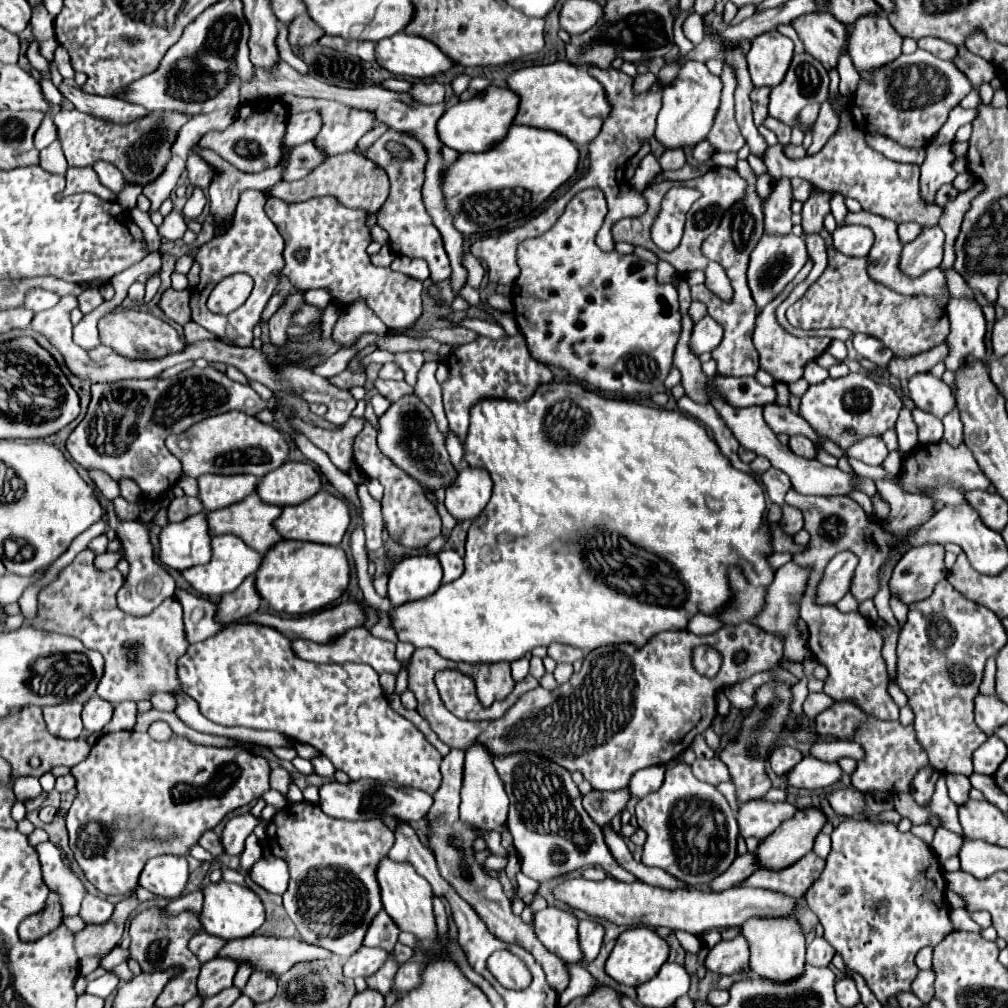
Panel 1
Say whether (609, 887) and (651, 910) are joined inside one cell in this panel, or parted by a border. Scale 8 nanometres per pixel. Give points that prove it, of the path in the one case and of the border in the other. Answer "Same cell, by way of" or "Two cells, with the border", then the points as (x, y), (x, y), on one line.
Same cell, by way of (631, 902)

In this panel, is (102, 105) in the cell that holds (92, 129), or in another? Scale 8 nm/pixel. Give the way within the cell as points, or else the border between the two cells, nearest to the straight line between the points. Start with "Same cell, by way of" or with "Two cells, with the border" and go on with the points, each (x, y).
Two cells, with the border (76, 109), (84, 114), (89, 114), (104, 122), (115, 125), (131, 124), (133, 121), (144, 119), (149, 114), (149, 111)

